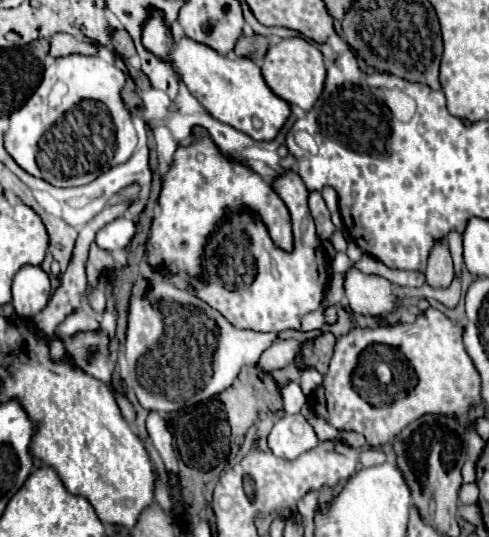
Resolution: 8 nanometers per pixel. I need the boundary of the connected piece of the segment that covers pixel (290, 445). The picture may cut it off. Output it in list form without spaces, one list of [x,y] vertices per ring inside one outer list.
[[[302,414],[282,416],[274,422],[268,434],[268,448],[274,456],[284,456],[286,460],[294,460],[302,452],[308,452],[318,444],[316,432],[306,422]]]

